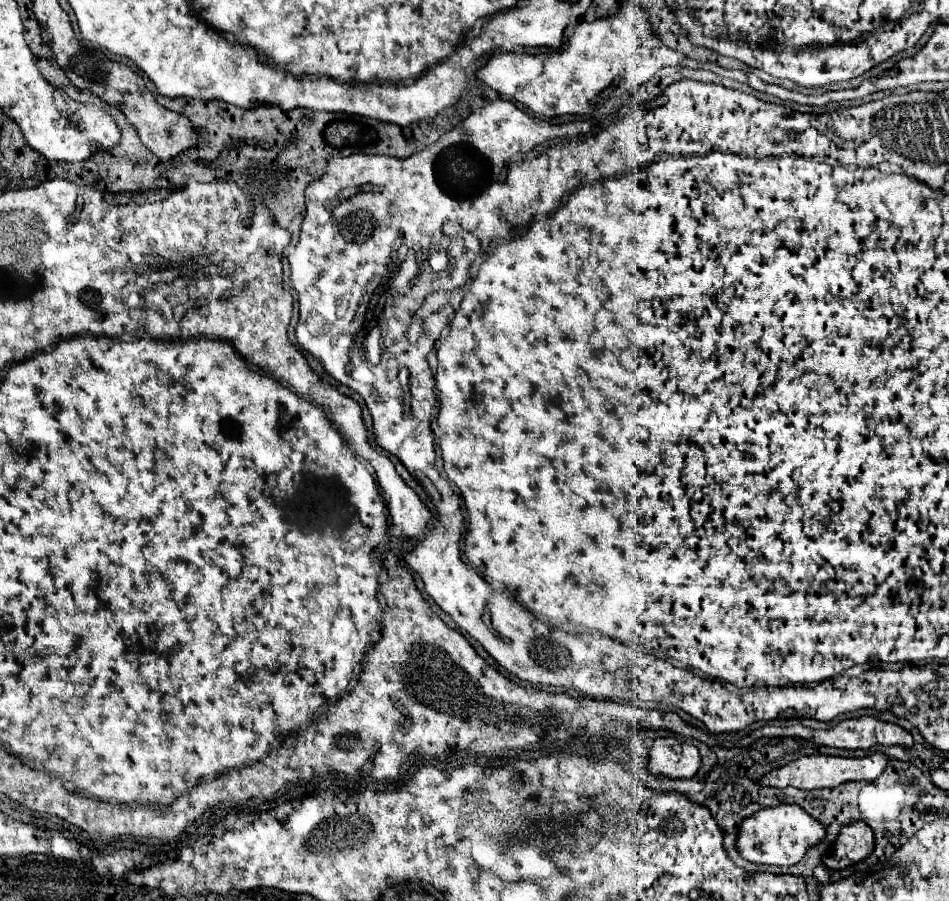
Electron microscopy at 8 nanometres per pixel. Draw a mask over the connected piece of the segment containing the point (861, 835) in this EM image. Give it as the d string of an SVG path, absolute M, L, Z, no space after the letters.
M853 820L839 830L833 842L833 852L829 858L823 858L823 862L829 870L845 870L847 866L857 864L865 856L869 856L871 850L873 850L871 828L861 820Z

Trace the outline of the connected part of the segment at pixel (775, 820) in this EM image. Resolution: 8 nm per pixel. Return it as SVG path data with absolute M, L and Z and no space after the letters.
M779 804L773 808L763 808L753 816L747 816L737 830L737 852L755 864L771 866L793 866L797 864L807 848L815 846L825 836L825 828L817 824L803 808L797 804Z

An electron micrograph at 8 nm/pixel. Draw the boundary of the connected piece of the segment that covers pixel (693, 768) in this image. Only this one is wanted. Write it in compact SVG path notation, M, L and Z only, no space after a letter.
M657 738L649 750L647 770L653 776L693 778L701 766L699 750L675 738Z

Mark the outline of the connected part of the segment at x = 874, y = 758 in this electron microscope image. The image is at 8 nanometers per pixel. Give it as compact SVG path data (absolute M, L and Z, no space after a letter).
M875 752L871 756L863 756L863 758L841 758L841 756L803 756L797 758L781 768L775 768L771 772L767 772L757 784L759 786L775 786L775 788L785 788L785 786L795 786L801 790L813 790L813 788L833 788L851 780L875 780L887 764L887 756L881 752Z

